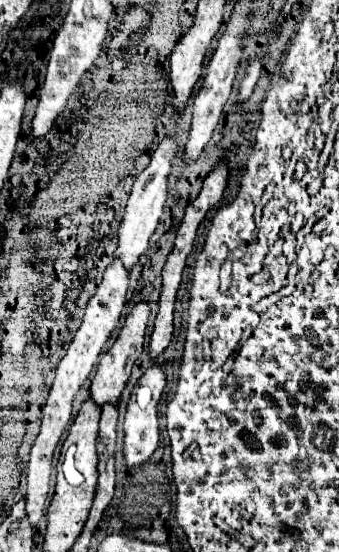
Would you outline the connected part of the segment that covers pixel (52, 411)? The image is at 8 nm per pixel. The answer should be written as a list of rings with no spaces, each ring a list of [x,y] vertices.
[[[113,260],[109,264],[109,268],[105,270],[105,278],[101,278],[101,284],[97,286],[95,296],[89,300],[87,310],[85,310],[85,318],[81,328],[77,330],[73,342],[69,344],[67,354],[63,356],[63,360],[57,366],[57,376],[55,382],[51,386],[51,394],[47,398],[47,406],[45,406],[45,416],[43,416],[43,424],[41,424],[41,432],[33,442],[33,448],[29,450],[29,460],[25,466],[25,474],[27,474],[27,490],[25,499],[27,502],[27,516],[31,526],[37,526],[37,522],[43,516],[43,506],[47,500],[47,490],[49,490],[49,474],[51,474],[51,460],[53,460],[53,452],[71,420],[71,402],[75,398],[75,394],[79,392],[79,388],[85,384],[89,372],[93,370],[93,366],[97,364],[99,356],[105,350],[105,344],[111,340],[113,332],[119,328],[119,318],[125,306],[125,294],[129,288],[129,274],[125,274],[125,270],[121,270],[121,262]]]

